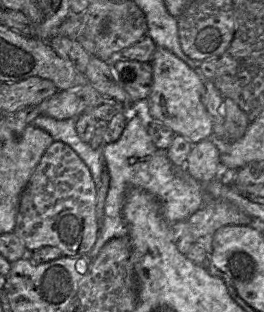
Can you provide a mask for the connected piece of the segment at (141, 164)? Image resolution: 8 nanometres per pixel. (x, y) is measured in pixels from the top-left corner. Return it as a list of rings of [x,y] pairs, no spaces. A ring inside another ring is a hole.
[[[40,114],[33,120],[33,125],[48,132],[54,141],[69,145],[89,168],[96,189],[101,186],[101,175],[105,167],[110,175],[104,217],[100,224],[97,240],[89,255],[94,259],[101,248],[111,239],[128,235],[128,227],[123,219],[123,205],[129,190],[138,188],[154,195],[159,201],[162,216],[167,222],[187,220],[200,209],[208,199],[214,199],[203,191],[202,184],[193,179],[183,167],[176,167],[151,140],[146,127],[138,116],[127,121],[120,138],[106,144],[102,149],[93,149],[89,143],[83,142],[76,131],[77,118],[57,120]]]

